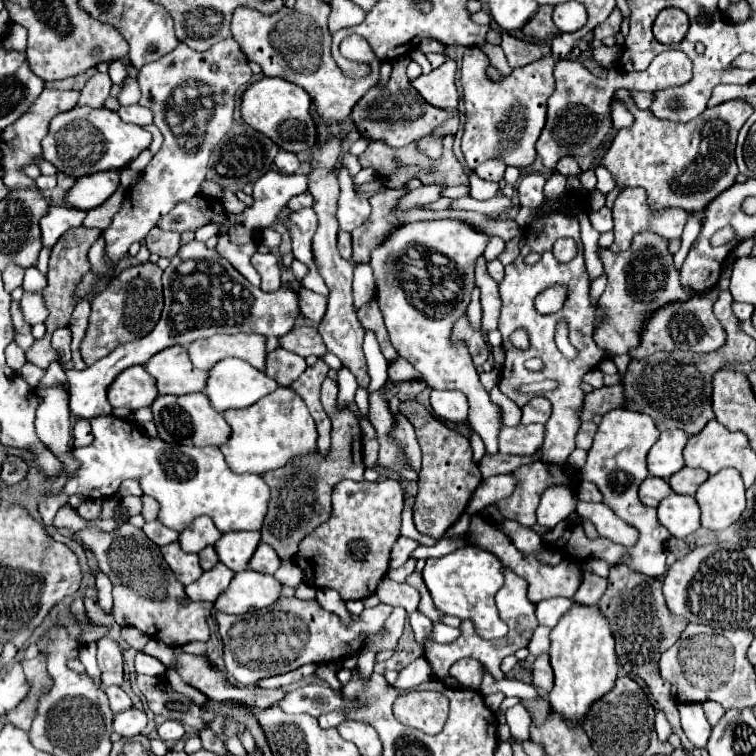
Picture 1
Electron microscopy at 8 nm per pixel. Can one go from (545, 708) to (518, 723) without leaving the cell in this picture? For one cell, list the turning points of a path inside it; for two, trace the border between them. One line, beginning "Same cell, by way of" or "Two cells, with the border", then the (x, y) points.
Two cells, with the border (520, 702), (521, 705), (523, 705), (523, 707), (527, 710), (527, 713), (531, 716), (532, 724)

